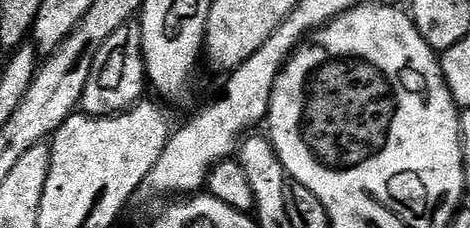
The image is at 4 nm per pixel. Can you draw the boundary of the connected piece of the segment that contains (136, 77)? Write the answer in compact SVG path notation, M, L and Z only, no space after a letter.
M138 23L122 24L109 38L93 62L93 74L85 86L81 105L88 116L117 116L127 112L144 99L143 91L148 91L147 64L143 60L143 29Z

